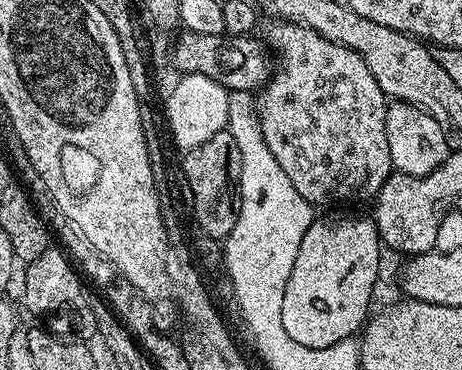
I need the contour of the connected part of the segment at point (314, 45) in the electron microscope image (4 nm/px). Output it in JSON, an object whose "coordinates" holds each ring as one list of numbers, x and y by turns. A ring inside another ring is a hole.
{"coordinates":[[275,20,268,28,265,40,276,54,277,63,271,79,258,95,257,117,265,142,277,164,284,169,285,176,292,181,301,197,316,207,343,202,364,189,369,196,377,194,393,172,385,133,388,103,365,60,348,46,325,40,311,28,295,22]]}

